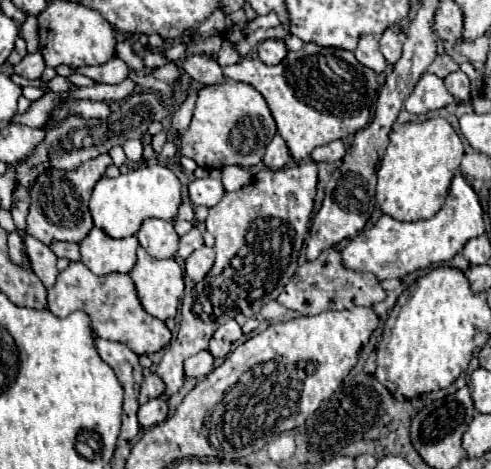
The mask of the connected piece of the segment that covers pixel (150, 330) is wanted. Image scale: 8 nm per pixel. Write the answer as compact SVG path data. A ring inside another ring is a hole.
M70 262L70 266L58 274L58 280L54 286L48 288L48 310L56 316L68 316L76 310L82 310L90 316L92 328L96 336L114 340L120 344L126 344L132 352L140 354L154 354L160 348L164 348L172 334L166 328L164 322L150 316L138 296L134 282L128 274L110 274L110 276L94 276L82 262Z

